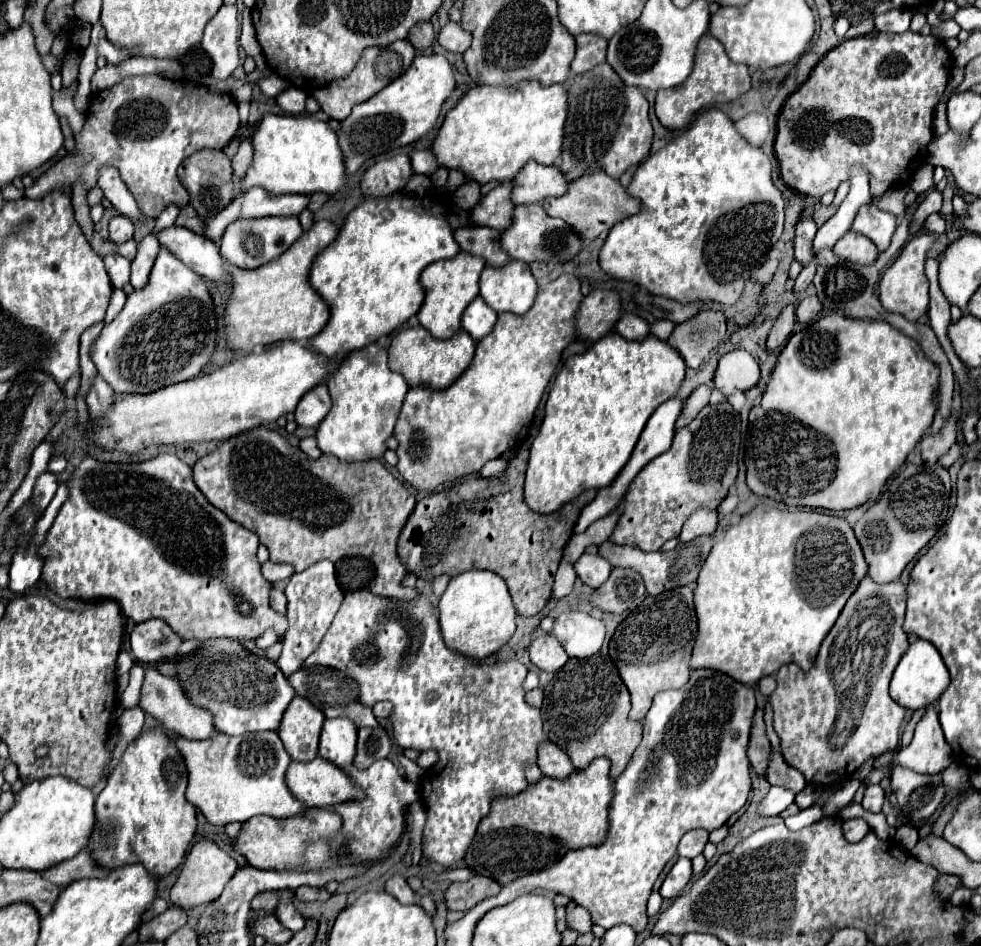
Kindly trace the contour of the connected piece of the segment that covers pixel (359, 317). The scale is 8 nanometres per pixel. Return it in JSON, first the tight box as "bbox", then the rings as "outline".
{"bbox":[308,195,460,357],"outline":[[[390,195],[366,199],[348,213],[336,241],[328,249],[318,253],[310,269],[310,285],[330,309],[330,319],[322,333],[308,341],[308,345],[312,345],[316,353],[332,357],[340,351],[364,349],[378,337],[392,333],[418,313],[424,301],[424,289],[420,285],[420,273],[424,271],[424,267],[438,259],[450,259],[460,251],[446,221],[446,211],[446,205],[442,205],[442,201],[434,197],[418,199],[408,195]]]}

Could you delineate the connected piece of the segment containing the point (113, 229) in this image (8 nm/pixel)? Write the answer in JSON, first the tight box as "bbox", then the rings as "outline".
{"bbox":[108,215,134,245],"outline":[[[118,215],[118,217],[110,219],[108,233],[110,233],[112,243],[118,243],[118,245],[126,243],[128,239],[132,239],[132,231],[134,231],[134,227],[132,227],[132,221],[128,217]]]}

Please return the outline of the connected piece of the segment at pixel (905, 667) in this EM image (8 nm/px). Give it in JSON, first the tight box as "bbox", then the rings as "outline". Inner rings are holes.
{"bbox":[890,639,950,709],"outline":[[[918,639],[908,647],[908,651],[902,655],[894,671],[894,677],[890,681],[890,697],[906,709],[920,709],[932,705],[948,687],[948,683],[950,683],[950,673],[942,661],[940,651],[936,651],[932,643]]]}

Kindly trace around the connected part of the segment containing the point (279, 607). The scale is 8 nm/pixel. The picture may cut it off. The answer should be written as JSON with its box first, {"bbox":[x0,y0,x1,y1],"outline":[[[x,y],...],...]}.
{"bbox":[270,589,286,613],"outline":[[[272,589],[272,593],[270,593],[270,607],[274,609],[274,611],[278,611],[278,613],[286,613],[286,595],[284,595],[284,591],[280,591],[280,589]]]}

